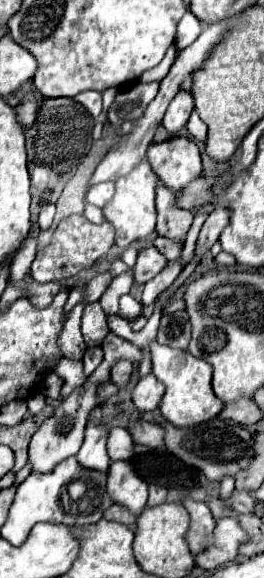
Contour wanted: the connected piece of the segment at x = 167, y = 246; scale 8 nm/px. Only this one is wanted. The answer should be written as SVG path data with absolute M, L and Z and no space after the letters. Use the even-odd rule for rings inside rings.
M156 237L154 239L154 247L168 259L168 261L174 261L178 255L180 255L180 245L174 243L172 239L164 239L164 237Z

